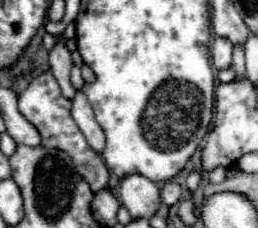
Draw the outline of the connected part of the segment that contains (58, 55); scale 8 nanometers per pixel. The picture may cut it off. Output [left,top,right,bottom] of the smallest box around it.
[50,39,76,99]

